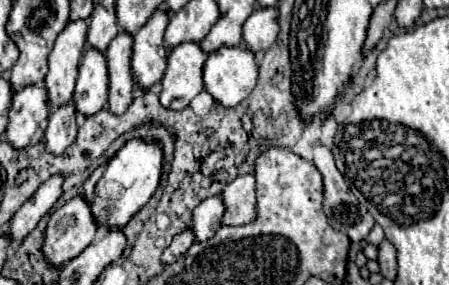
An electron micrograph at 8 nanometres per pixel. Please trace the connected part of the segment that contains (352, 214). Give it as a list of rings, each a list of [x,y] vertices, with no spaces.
[[[316,145],[314,147],[314,165],[318,167],[318,171],[322,173],[322,179],[324,179],[324,201],[322,201],[322,207],[324,207],[328,223],[336,231],[346,233],[352,243],[360,243],[368,235],[368,231],[374,227],[376,221],[372,219],[372,215],[368,213],[368,209],[364,205],[360,205],[360,201],[356,199],[356,195],[350,191],[350,187],[344,181],[342,173],[334,165],[334,157],[332,157],[330,149],[326,149],[324,145]]]

